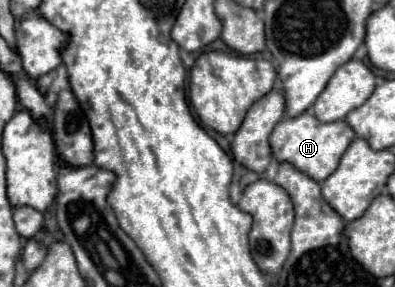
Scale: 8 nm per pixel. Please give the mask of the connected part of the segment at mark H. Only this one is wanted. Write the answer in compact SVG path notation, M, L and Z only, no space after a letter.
M310 111L298 115L298 117L284 117L276 129L272 131L272 157L282 163L294 165L294 169L302 171L310 179L322 183L328 179L336 167L344 151L348 149L350 141L354 139L354 131L348 127L346 121L334 121L334 123L320 123Z

